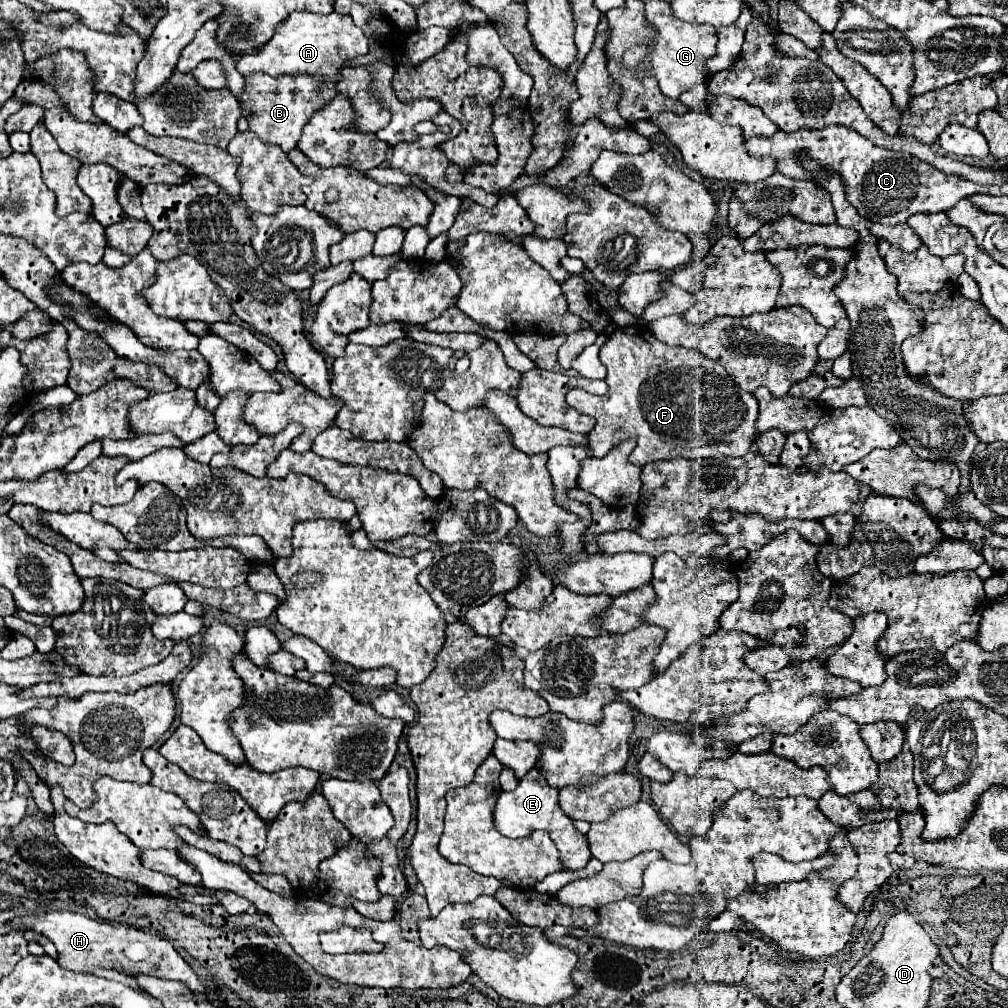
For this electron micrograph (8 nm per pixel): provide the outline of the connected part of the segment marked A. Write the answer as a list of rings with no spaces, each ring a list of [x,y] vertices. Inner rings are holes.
[[[293,12],[283,24],[279,24],[275,36],[257,52],[245,54],[237,62],[237,70],[241,76],[249,76],[255,72],[263,72],[269,76],[283,74],[307,74],[321,76],[323,80],[339,82],[339,70],[343,62],[353,56],[367,54],[367,38],[361,28],[357,28],[351,16],[345,14],[311,14],[311,12]]]

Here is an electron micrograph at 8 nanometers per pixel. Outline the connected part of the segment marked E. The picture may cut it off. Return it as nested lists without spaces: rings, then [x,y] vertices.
[[[529,770],[515,790],[499,794],[495,812],[493,812],[493,824],[507,838],[523,838],[523,836],[529,836],[533,830],[547,832],[559,850],[563,870],[577,870],[577,868],[583,868],[587,860],[591,860],[593,856],[585,836],[575,830],[571,818],[559,808],[557,794],[559,790],[551,788],[537,770]]]

